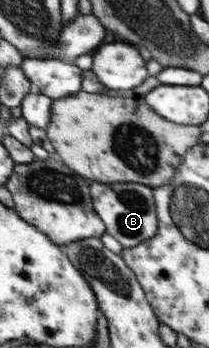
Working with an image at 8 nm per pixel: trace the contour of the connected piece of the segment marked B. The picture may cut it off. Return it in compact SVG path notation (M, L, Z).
M92 183L92 197L94 197L93 206L105 223L107 233L113 236L123 249L134 248L156 236L158 232L157 201L154 190L150 186L122 183L122 195L120 195L120 185Z

